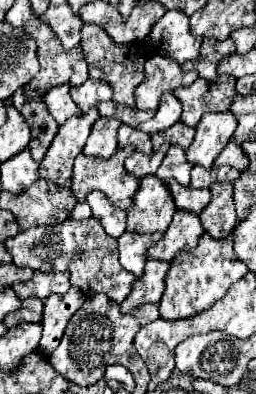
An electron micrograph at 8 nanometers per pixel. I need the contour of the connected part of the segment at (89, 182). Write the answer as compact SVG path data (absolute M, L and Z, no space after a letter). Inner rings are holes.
M133 147L117 149L117 153L109 161L79 155L75 159L75 169L73 169L73 179L71 179L71 191L75 193L77 201L85 203L91 191L101 191L105 193L109 203L121 209L127 209L139 185L139 179L129 175L123 169L123 161L131 153L133 153Z

